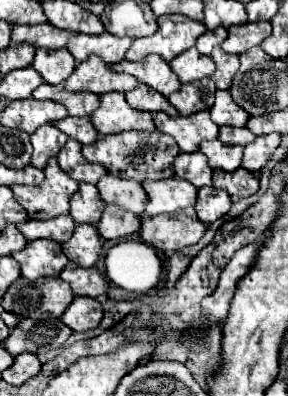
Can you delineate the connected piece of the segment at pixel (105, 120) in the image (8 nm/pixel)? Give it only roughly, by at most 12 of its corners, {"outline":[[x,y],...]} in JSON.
{"outline":[[122,92],[100,96],[100,136],[154,132],[152,114],[132,110]]}

